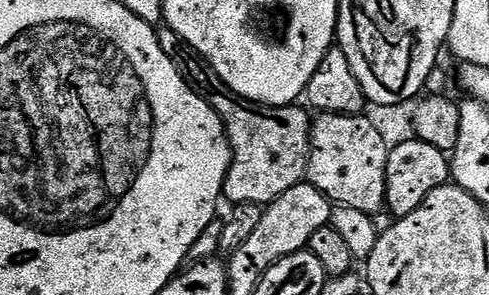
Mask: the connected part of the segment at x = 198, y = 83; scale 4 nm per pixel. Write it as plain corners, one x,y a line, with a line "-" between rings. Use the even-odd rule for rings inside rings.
163,27
158,30
161,51
169,55
173,67
181,75
183,82
190,87
197,96
205,99
213,111
221,119
221,123
227,132
227,138
231,144
231,166
227,172
227,178
223,184
223,197
231,200
232,206
236,205
261,205
268,206
285,191
289,191
293,186
300,184
307,175
307,156
311,150
311,122
312,114
306,108
299,109
298,104
280,105
272,107
270,105
254,105
252,101
247,101
243,97
238,97
226,83
220,79
212,69
208,69
206,64
201,60
198,53
184,45
174,31

